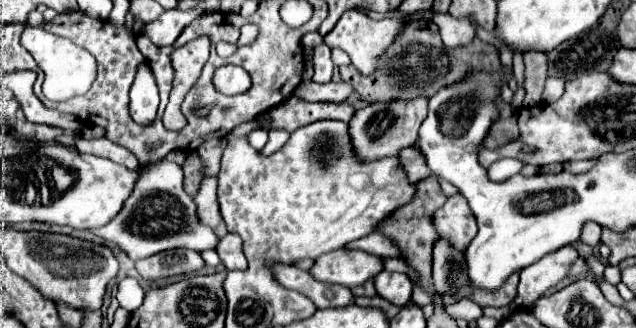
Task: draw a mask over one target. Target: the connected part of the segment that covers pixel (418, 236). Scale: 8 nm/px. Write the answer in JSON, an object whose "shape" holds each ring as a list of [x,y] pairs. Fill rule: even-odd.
{"shape":[[[426,177],[424,181],[416,183],[416,193],[408,205],[402,205],[400,209],[390,213],[388,217],[384,217],[384,221],[380,221],[376,225],[376,231],[382,231],[384,235],[392,237],[392,241],[396,241],[396,245],[400,245],[400,253],[404,253],[404,257],[400,257],[400,259],[404,259],[404,263],[418,273],[416,285],[430,293],[434,293],[430,269],[432,269],[432,245],[436,241],[436,229],[432,229],[432,213],[436,209],[440,209],[444,205],[444,201],[446,201],[446,197],[444,197],[436,177]]]}

